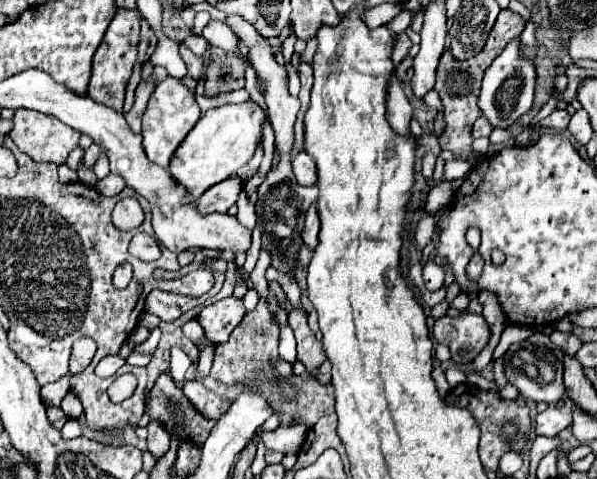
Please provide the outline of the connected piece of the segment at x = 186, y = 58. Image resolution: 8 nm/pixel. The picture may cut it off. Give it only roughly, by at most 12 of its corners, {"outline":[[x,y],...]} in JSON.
{"outline":[[180,43],[180,57],[188,67],[188,75],[200,77],[202,67],[208,65],[204,59],[196,57],[188,47]]}

